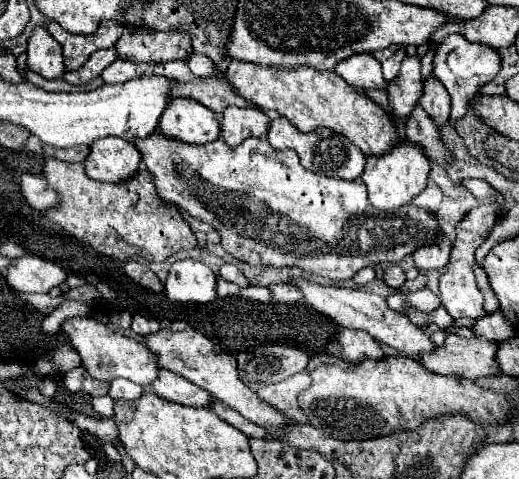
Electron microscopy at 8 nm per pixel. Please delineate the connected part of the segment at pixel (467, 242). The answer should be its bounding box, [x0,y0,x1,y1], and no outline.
[439,205,497,319]

